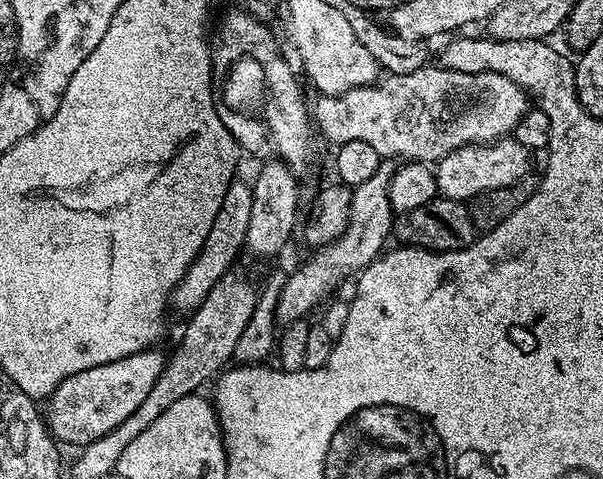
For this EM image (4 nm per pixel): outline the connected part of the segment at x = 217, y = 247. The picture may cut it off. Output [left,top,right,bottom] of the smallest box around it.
[170,179,254,315]

